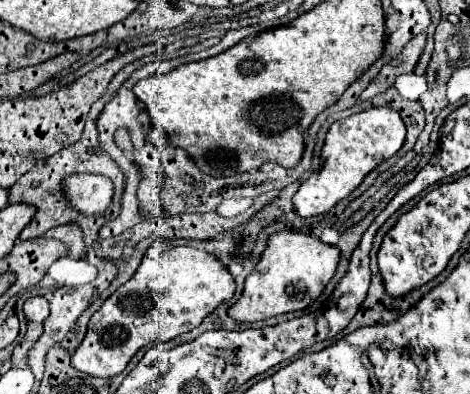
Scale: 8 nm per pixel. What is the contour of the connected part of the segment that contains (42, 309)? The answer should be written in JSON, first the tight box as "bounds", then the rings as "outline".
{"bounds":[25,296,49,324],"outline":[[[43,296],[29,298],[25,302],[25,316],[31,322],[43,324],[47,320],[47,316],[49,316],[49,302],[47,302],[47,298],[43,298]]]}

